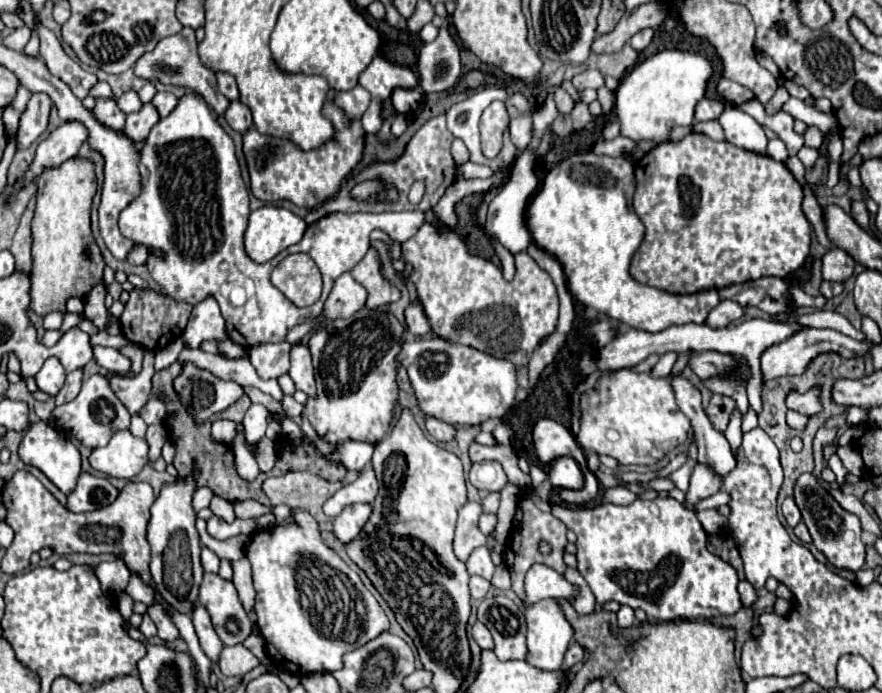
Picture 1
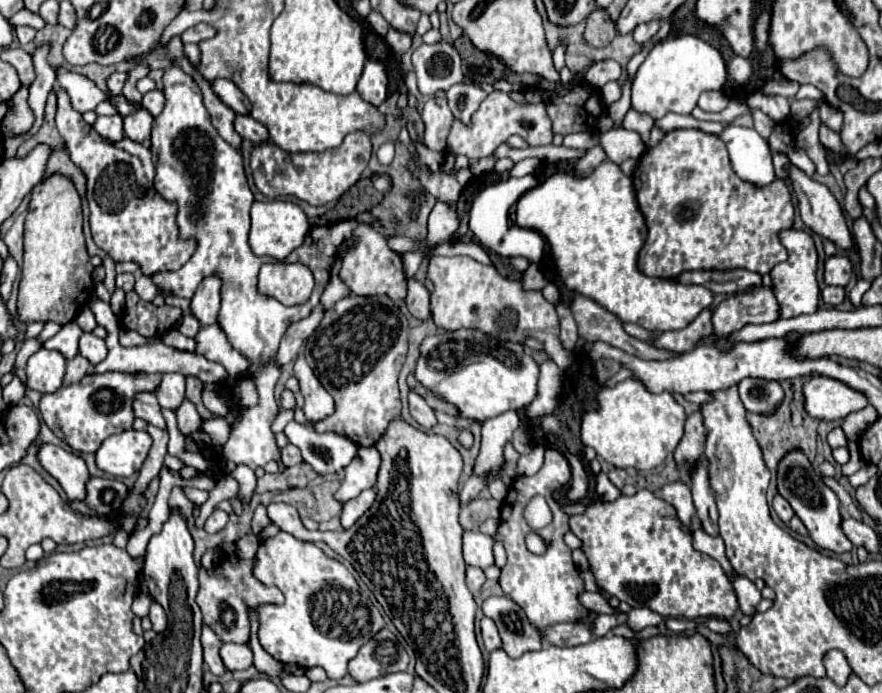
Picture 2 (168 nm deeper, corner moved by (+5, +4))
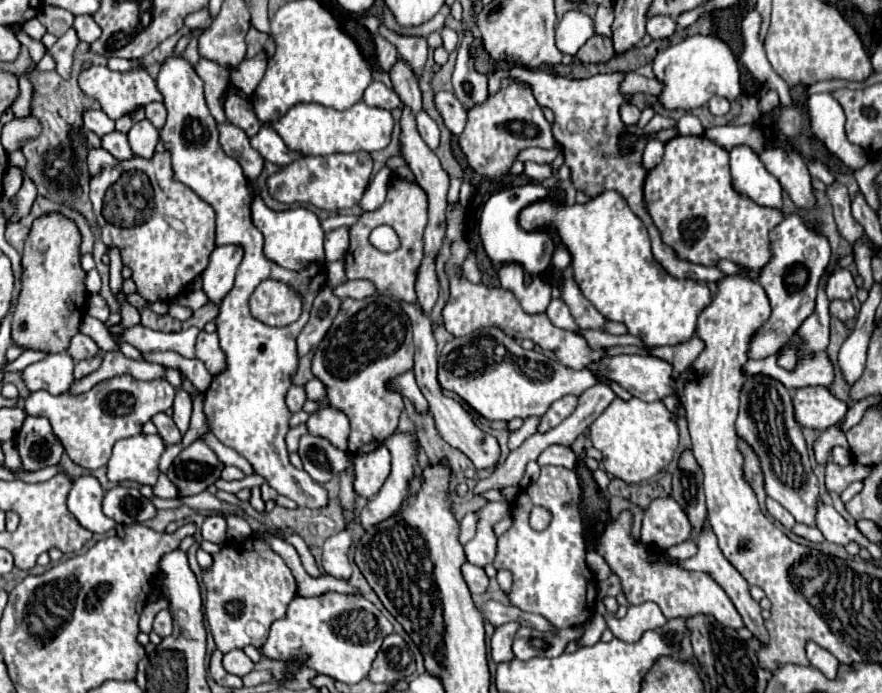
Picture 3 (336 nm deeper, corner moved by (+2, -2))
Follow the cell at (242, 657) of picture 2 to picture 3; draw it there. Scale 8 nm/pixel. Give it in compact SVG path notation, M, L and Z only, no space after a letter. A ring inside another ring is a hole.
M230 650L228 654L224 654L224 668L230 674L244 676L244 674L252 672L254 662L244 654L244 650Z

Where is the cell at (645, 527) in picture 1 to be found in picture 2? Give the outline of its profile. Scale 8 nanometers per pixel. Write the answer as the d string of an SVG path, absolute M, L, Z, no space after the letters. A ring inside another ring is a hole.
M639 490L635 496L619 496L615 502L591 504L585 514L571 516L571 530L577 538L583 540L583 552L591 564L597 586L633 608L647 606L661 616L713 616L721 620L729 620L737 612L737 598L721 564L691 546L691 534L681 530L679 522L675 520L673 506L665 504L649 490Z

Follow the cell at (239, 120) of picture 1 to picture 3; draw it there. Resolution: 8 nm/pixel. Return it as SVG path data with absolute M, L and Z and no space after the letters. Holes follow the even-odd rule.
M262 126L260 132L250 138L250 144L252 144L254 150L260 152L262 158L274 162L276 166L286 166L286 164L290 164L290 162L300 158L300 154L290 152L286 148L286 144L282 142L282 138L278 136L278 132L268 128L268 126Z

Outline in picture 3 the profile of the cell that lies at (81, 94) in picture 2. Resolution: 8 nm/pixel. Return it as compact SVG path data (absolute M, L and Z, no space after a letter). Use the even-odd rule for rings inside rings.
M86 110L82 114L84 120L84 130L92 130L98 136L104 136L114 130L114 120L110 120L102 110Z

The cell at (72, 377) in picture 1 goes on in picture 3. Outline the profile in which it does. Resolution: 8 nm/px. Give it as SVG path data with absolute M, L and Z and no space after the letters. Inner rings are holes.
M100 356L90 358L90 360L80 360L80 362L76 362L76 366L74 366L74 380L78 382L78 380L82 380L84 376L92 374L94 370L98 370L98 368L100 368L100 362L102 362Z

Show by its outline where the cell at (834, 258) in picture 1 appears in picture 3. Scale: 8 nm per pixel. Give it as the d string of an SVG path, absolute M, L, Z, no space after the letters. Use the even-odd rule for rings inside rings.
M836 268L826 282L828 300L850 300L856 294L854 276L846 268Z

